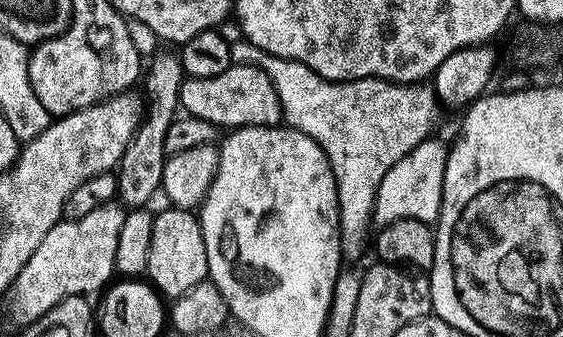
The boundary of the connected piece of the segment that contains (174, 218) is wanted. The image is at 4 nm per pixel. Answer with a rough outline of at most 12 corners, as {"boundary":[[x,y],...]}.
{"boundary":[[193,210],[155,214],[146,277],[168,299],[209,280]]}

